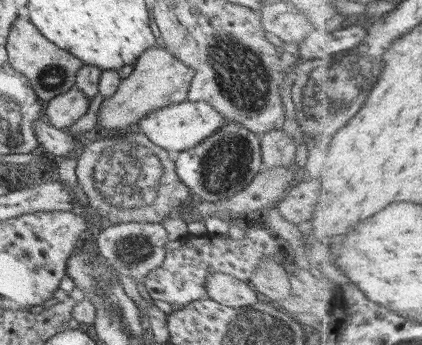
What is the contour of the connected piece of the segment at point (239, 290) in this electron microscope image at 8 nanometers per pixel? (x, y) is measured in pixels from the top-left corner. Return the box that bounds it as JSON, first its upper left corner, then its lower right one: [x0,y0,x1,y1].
[204,273,258,306]

